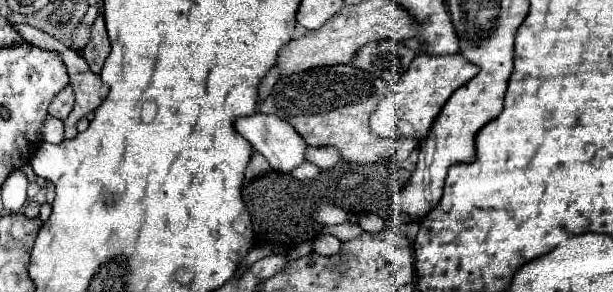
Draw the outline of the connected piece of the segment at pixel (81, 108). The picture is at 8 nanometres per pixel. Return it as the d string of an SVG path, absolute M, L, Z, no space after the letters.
M51 44L47 48L63 58L63 64L67 66L69 80L75 90L75 108L69 114L69 118L63 122L65 124L65 138L71 140L77 136L77 122L83 116L87 116L89 112L95 112L99 108L99 104L107 98L109 88L101 80L99 74L91 72L89 64L85 62L85 58L81 54L75 54L65 44Z

